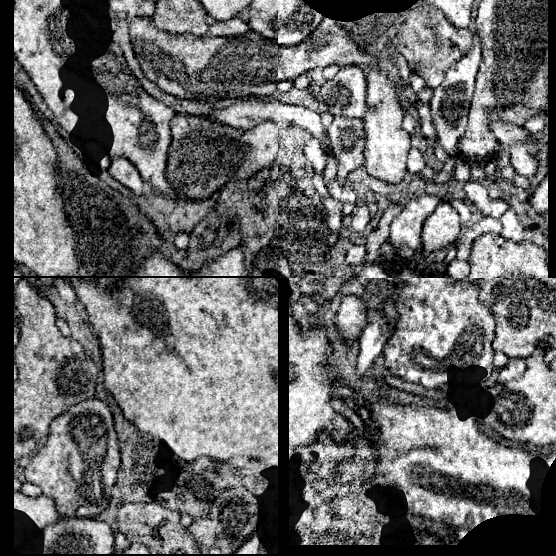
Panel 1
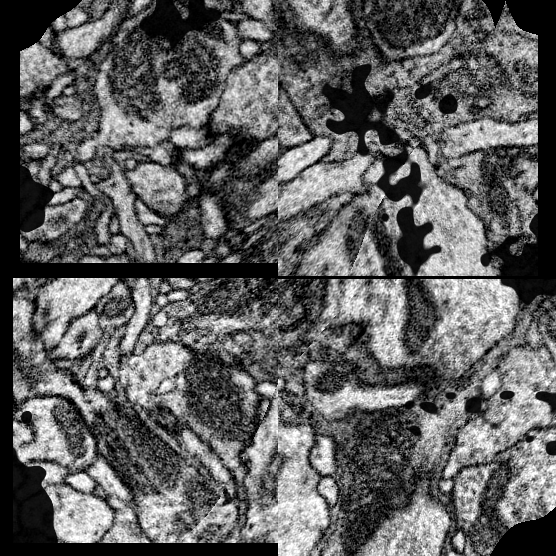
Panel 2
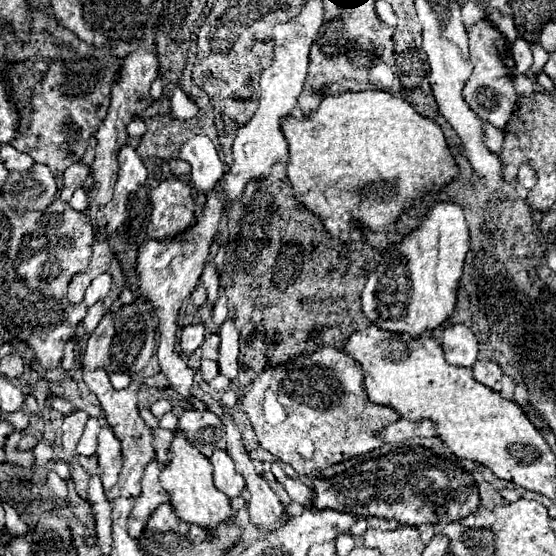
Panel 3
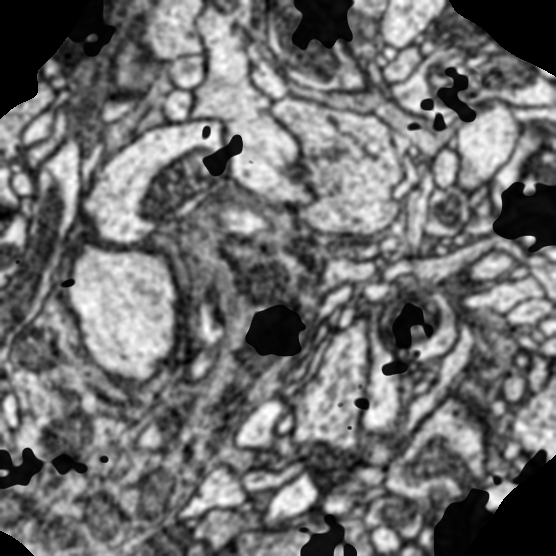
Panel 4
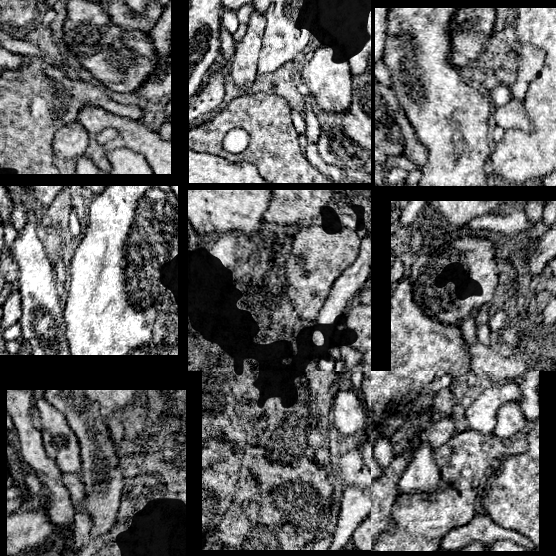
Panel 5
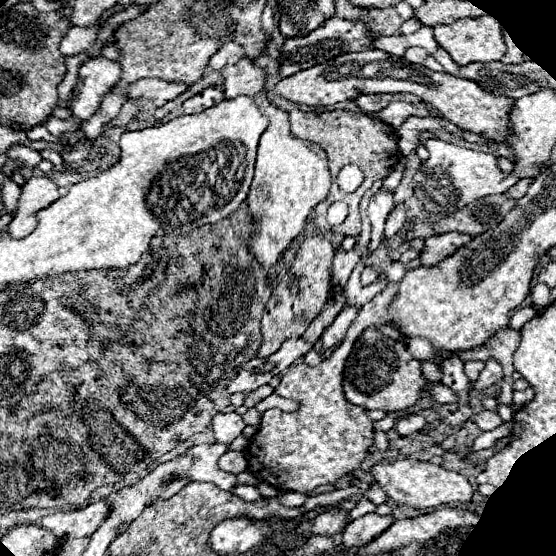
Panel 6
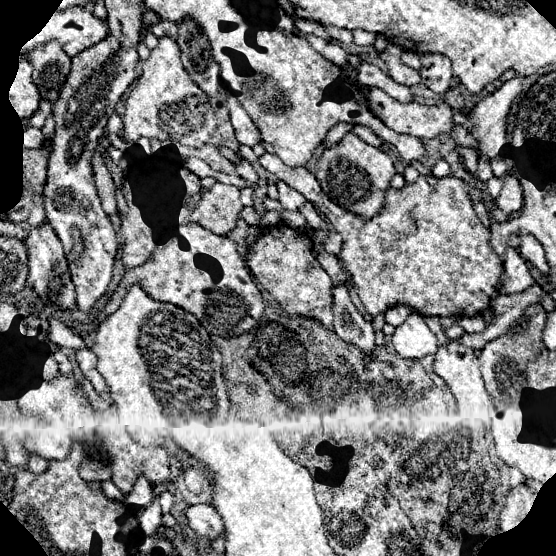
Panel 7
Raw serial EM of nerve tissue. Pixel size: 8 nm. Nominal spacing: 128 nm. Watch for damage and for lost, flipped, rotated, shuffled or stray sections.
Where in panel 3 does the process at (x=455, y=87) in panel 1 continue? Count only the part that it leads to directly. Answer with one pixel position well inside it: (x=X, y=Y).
(x=108, y=451)

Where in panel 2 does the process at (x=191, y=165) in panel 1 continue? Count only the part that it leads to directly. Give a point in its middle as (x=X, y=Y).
(x=213, y=398)

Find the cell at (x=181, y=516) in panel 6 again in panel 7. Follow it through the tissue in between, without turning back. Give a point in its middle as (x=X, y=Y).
(x=526, y=379)

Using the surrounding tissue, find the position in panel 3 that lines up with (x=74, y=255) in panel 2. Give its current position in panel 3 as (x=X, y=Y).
(x=150, y=459)

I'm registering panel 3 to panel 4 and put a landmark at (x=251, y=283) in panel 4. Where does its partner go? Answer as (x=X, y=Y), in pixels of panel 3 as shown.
(x=304, y=243)

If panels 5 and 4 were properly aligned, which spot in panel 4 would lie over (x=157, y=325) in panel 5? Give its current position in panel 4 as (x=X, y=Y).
(x=143, y=247)

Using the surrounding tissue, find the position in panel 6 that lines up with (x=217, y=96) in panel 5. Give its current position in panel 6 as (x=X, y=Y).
(x=349, y=89)

